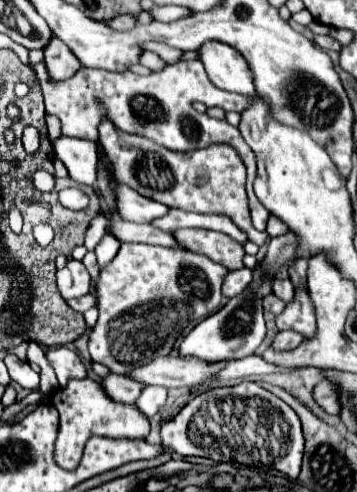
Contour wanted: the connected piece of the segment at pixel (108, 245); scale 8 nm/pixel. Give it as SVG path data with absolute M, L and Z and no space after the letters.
M109 233L101 239L101 243L99 243L97 249L95 249L97 259L99 259L99 267L101 267L101 269L105 269L107 263L109 263L109 259L113 259L113 255L117 255L119 245L121 245L121 243L117 243L117 239L111 239Z

